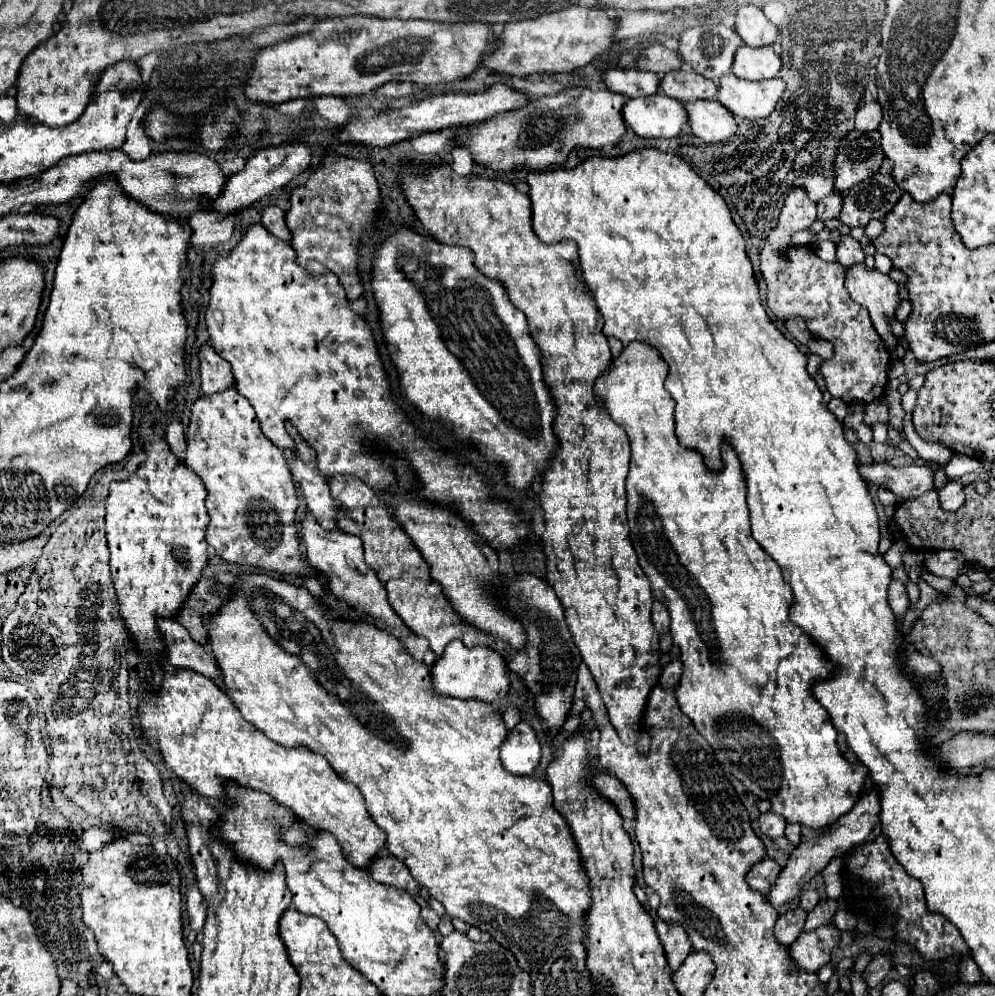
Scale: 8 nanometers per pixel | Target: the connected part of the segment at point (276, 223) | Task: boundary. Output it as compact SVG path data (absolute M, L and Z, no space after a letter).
M266 207L264 211L262 211L262 225L274 235L274 237L278 237L278 239L282 239L282 241L286 241L286 243L290 243L290 233L288 233L288 227L286 227L286 213L282 211L282 209L278 209L278 207Z

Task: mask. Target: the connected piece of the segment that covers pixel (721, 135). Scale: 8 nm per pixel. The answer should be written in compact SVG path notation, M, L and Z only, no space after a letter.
M692 101L684 105L692 135L704 143L720 143L736 133L732 113L718 101Z

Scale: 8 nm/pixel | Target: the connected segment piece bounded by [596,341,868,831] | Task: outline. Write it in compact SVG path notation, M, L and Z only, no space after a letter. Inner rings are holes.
M630 343L624 347L624 351L620 353L618 359L614 359L614 365L602 375L602 387L596 387L596 397L602 399L604 407L608 407L610 417L614 419L614 423L618 423L630 439L632 445L632 459L630 459L630 473L626 479L626 493L628 493L628 525L630 525L630 539L634 545L634 551L638 555L640 567L646 573L646 577L650 579L652 585L652 595L656 599L660 599L662 603L666 603L670 617L672 617L672 637L674 643L680 647L680 655L684 661L684 673L682 679L676 687L676 699L678 705L682 709L684 715L688 715L688 719L692 719L696 731L710 743L710 747L716 753L716 759L728 767L728 771L750 791L754 793L758 799L766 799L772 803L772 811L782 815L788 823L800 823L804 827L810 827L814 831L824 829L828 825L832 825L840 815L848 813L856 799L860 797L860 791L866 783L868 777L868 769L862 763L848 763L840 749L838 749L838 733L830 721L830 715L826 713L826 709L814 699L812 687L820 681L820 679L832 679L832 675L836 675L836 667L832 667L832 663L828 663L828 659L824 659L824 651L820 651L820 647L816 647L816 643L812 643L812 639L808 639L808 635L804 635L804 631L800 631L800 627L796 627L794 623L790 623L788 617L788 609L794 603L794 595L792 589L784 583L782 579L782 571L776 565L776 561L772 557L768 557L764 553L764 549L752 539L750 535L750 523L748 523L748 505L746 505L746 483L744 483L744 473L740 467L740 461L734 453L732 447L724 445L722 447L722 459L724 459L724 469L720 473L710 473L704 465L704 461L700 459L700 455L696 451L688 451L684 449L674 433L674 399L668 395L666 387L664 387L664 379L666 379L666 363L662 361L662 357L652 351L652 347L644 347L644 343ZM678 563L686 569L686 571L678 571Z

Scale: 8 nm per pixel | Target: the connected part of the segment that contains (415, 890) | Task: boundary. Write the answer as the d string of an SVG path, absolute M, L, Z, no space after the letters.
M384 855L372 861L372 867L368 869L368 873L372 875L374 881L384 883L384 885L394 885L404 889L406 893L410 893L412 897L416 897L420 893L418 883L412 879L408 867L404 867L404 863L400 863L396 857L392 855Z

